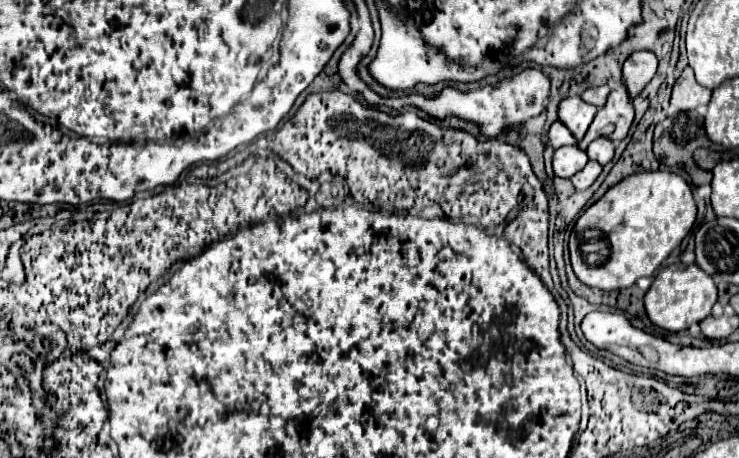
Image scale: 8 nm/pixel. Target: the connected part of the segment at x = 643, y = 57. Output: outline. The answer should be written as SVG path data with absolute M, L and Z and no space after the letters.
M640 50L630 54L630 58L624 62L624 68L622 68L630 98L636 98L640 90L644 90L644 86L654 78L656 68L658 68L658 58L654 52Z

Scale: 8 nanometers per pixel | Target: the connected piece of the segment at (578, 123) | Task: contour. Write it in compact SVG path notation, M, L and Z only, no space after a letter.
M566 98L560 102L558 118L566 124L566 128L574 134L574 138L580 142L592 124L596 116L596 108L592 104L586 104L582 98Z

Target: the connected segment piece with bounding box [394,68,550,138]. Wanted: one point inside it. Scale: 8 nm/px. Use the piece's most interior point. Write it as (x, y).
(511, 101)

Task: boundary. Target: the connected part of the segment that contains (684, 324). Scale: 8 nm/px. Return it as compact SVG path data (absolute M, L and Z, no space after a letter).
M682 262L660 268L658 276L654 278L650 290L644 296L648 318L656 326L668 332L686 330L690 324L700 322L706 316L710 316L710 310L716 304L716 300L718 300L718 288L712 282L712 278L704 270L700 270L700 266L682 264Z

